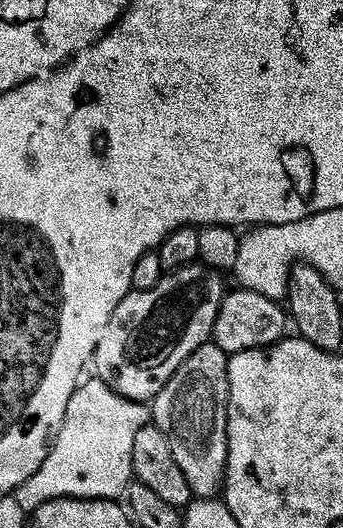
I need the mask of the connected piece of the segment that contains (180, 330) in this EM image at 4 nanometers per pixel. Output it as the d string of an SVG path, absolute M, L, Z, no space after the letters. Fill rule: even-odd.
M189 263L185 267L174 268L166 271L150 289L141 291L130 290L119 302L119 306L115 306L115 310L111 314L111 318L107 322L107 326L103 326L103 334L99 338L97 348L93 351L91 361L92 367L97 367L95 372L96 379L102 380L112 392L116 392L118 396L122 396L124 400L135 400L142 402L152 401L154 396L159 394L159 390L163 390L163 386L171 378L171 374L175 374L175 370L179 370L179 366L183 361L192 354L200 344L206 343L213 335L213 323L215 322L215 314L221 305L221 299L225 297L227 285L221 281L222 273L215 268L209 268L203 263Z

